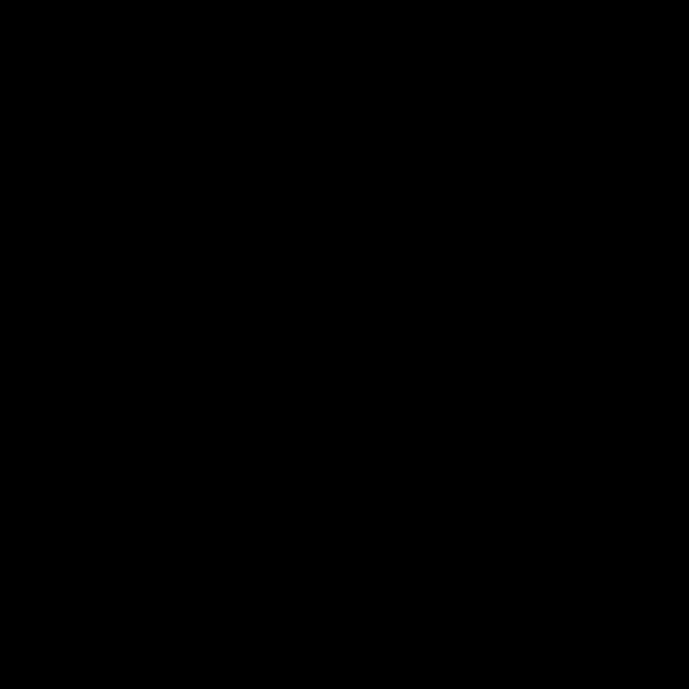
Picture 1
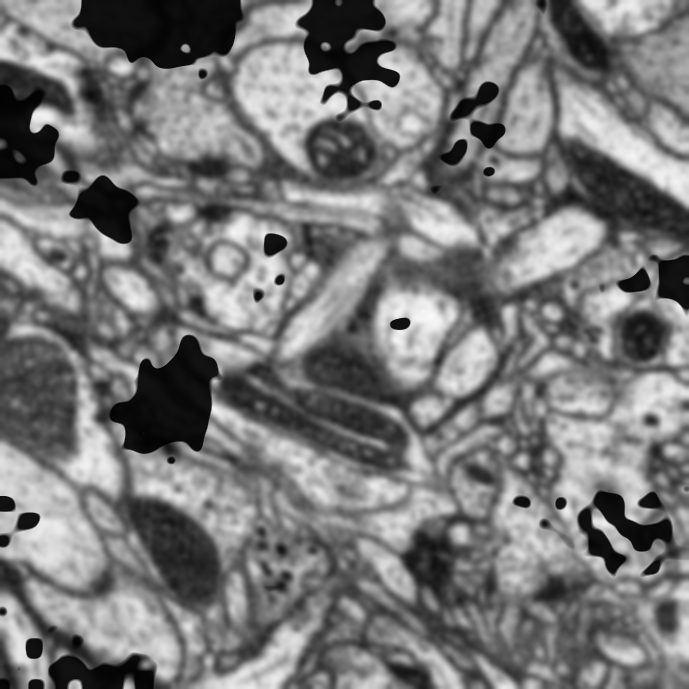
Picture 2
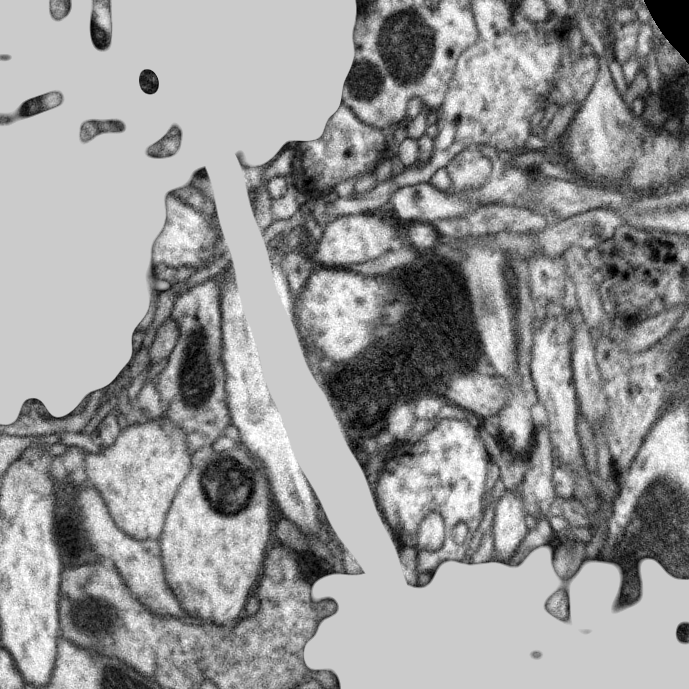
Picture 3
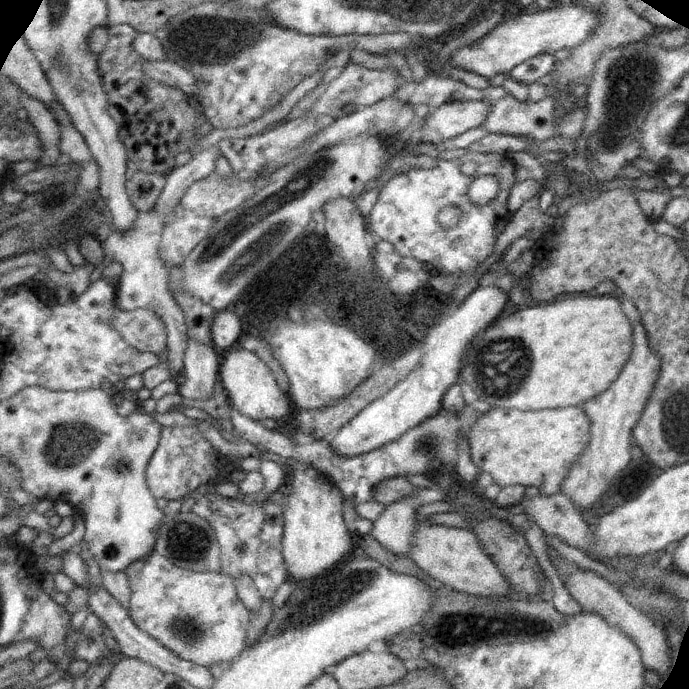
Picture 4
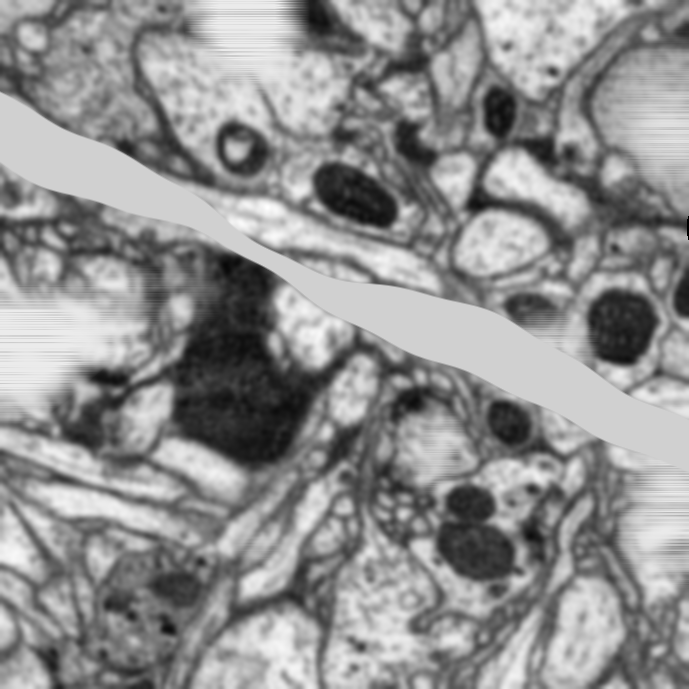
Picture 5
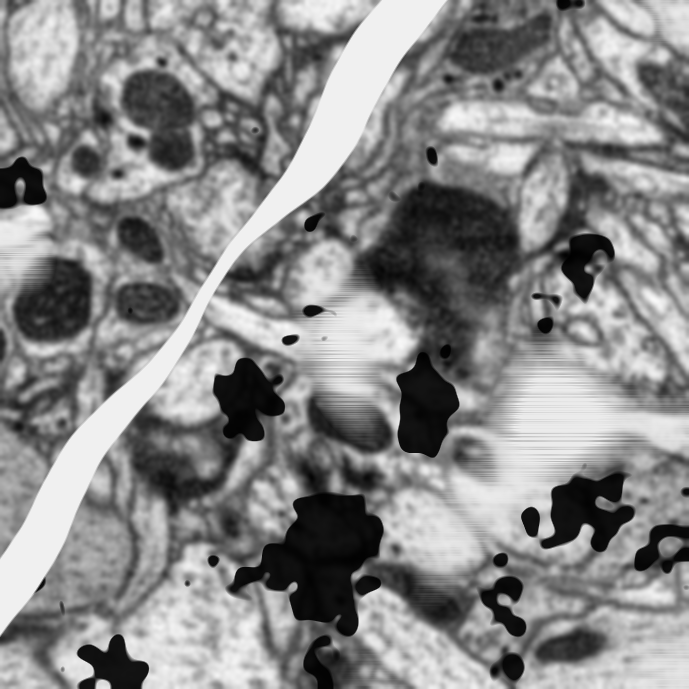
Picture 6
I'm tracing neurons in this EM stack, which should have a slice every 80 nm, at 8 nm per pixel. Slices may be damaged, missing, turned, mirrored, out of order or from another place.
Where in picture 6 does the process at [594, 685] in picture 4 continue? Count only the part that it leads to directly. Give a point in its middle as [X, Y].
[196, 663]

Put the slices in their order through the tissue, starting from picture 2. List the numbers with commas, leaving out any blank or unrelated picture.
2, 4, 3, 5, 6

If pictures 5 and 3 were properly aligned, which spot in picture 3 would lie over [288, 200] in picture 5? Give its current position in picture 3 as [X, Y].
[233, 422]

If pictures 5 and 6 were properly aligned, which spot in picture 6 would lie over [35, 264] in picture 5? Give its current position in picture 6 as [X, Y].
[659, 368]

